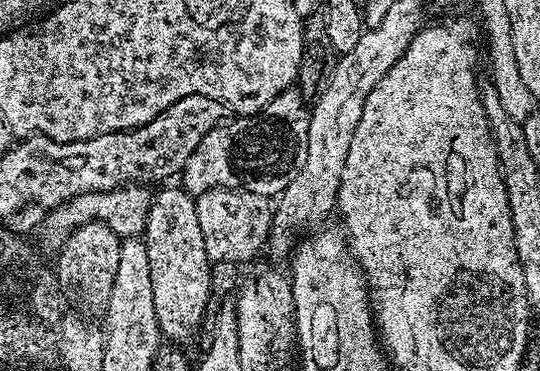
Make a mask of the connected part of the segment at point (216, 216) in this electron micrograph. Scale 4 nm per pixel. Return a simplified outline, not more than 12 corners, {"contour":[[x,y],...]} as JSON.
{"contour":[[213,188],[196,199],[204,250],[253,261],[274,221],[269,196]]}

